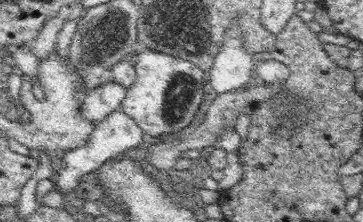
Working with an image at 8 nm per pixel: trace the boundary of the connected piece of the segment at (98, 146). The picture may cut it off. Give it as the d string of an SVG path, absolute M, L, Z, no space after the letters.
M120 109L106 116L98 124L99 126L90 135L90 141L85 146L66 152L62 156L62 160L58 161L56 171L59 174L59 180L57 180L57 186L53 186L53 188L62 194L75 189L81 175L97 171L106 161L120 153L136 152L145 146L143 144L143 136L146 135L144 130L137 125L131 116Z

